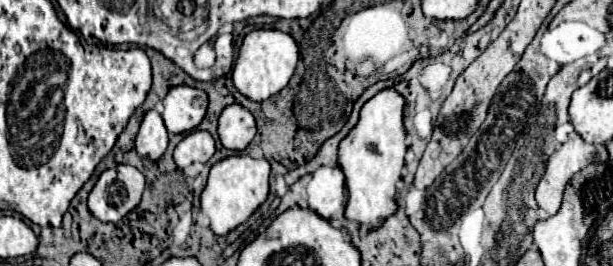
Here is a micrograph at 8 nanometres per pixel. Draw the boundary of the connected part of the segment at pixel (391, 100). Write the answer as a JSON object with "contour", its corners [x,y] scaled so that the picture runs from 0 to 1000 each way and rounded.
{"contour":[[[623,335],[607,372],[600,372],[587,410],[584,462],[571,485],[571,500],[555,530],[551,560],[551,620],[558,628],[564,658],[564,703],[568,703],[568,771],[564,771],[564,816],[577,838],[600,846],[604,861],[613,861],[623,846],[623,831],[646,801],[646,680],[653,673],[653,643],[659,628],[659,583],[662,583],[662,492],[659,492],[659,365],[643,335]]]}

